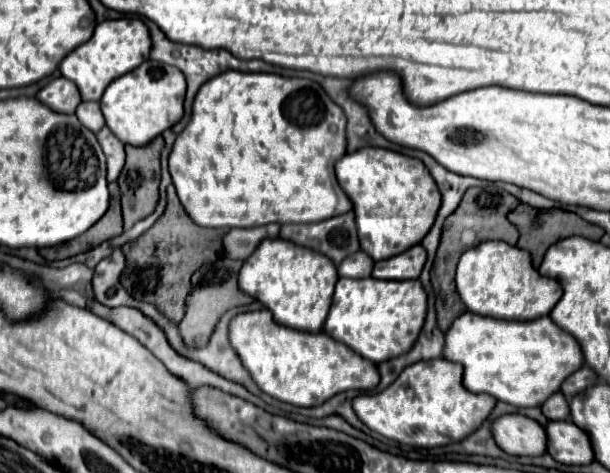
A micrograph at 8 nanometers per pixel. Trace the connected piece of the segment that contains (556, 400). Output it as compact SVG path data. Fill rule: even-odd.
M555 392L541 404L543 414L549 420L569 420L569 402L561 392Z

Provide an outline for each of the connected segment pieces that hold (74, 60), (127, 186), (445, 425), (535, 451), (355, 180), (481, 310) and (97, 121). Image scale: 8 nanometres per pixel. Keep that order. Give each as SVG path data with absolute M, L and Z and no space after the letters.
M139 18L105 20L105 22L97 24L93 36L85 44L77 46L73 52L69 52L61 60L59 70L65 78L69 78L71 82L77 84L83 100L101 100L109 82L131 72L133 68L137 68L139 64L143 64L147 60L149 48L151 48L149 30Z
M157 136L153 142L149 142L147 146L125 146L127 150L127 162L119 174L119 188L121 188L121 204L123 204L123 220L125 220L125 230L129 230L135 222L143 220L147 214L151 214L151 210L155 210L155 202L159 200L159 154L163 148L163 138Z
M445 358L417 362L407 366L383 392L353 398L353 410L373 432L399 444L435 448L459 442L481 426L497 402L489 394L473 394L465 390L461 376L463 368L447 362Z
M503 414L493 422L491 432L495 444L511 456L541 456L547 446L547 440L543 438L543 426L521 414Z
M361 148L335 164L337 182L353 202L361 250L373 260L391 258L419 244L435 222L441 194L423 162L385 148Z
M499 240L481 242L465 250L457 264L455 284L469 312L503 320L535 320L547 316L563 296L557 280L545 278L533 268L529 252Z
M81 102L77 106L77 118L83 126L87 126L91 132L97 132L105 126L105 120L103 120L103 114L101 114L101 108L99 108L99 102Z

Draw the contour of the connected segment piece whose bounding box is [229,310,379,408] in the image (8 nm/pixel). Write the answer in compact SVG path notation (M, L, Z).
M269 310L243 312L229 322L229 342L253 382L269 396L293 406L319 406L345 390L371 390L379 384L373 362L351 354L341 342L317 332L297 332L275 324Z

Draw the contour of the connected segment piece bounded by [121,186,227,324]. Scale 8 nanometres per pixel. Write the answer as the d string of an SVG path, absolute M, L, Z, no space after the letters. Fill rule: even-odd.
M167 188L167 208L163 216L139 240L125 246L127 266L121 272L123 288L135 298L153 304L173 324L179 324L185 314L185 298L191 290L191 274L213 254L223 252L221 238L227 230L209 230L197 226L183 210L175 188ZM159 240L159 246L157 246Z

